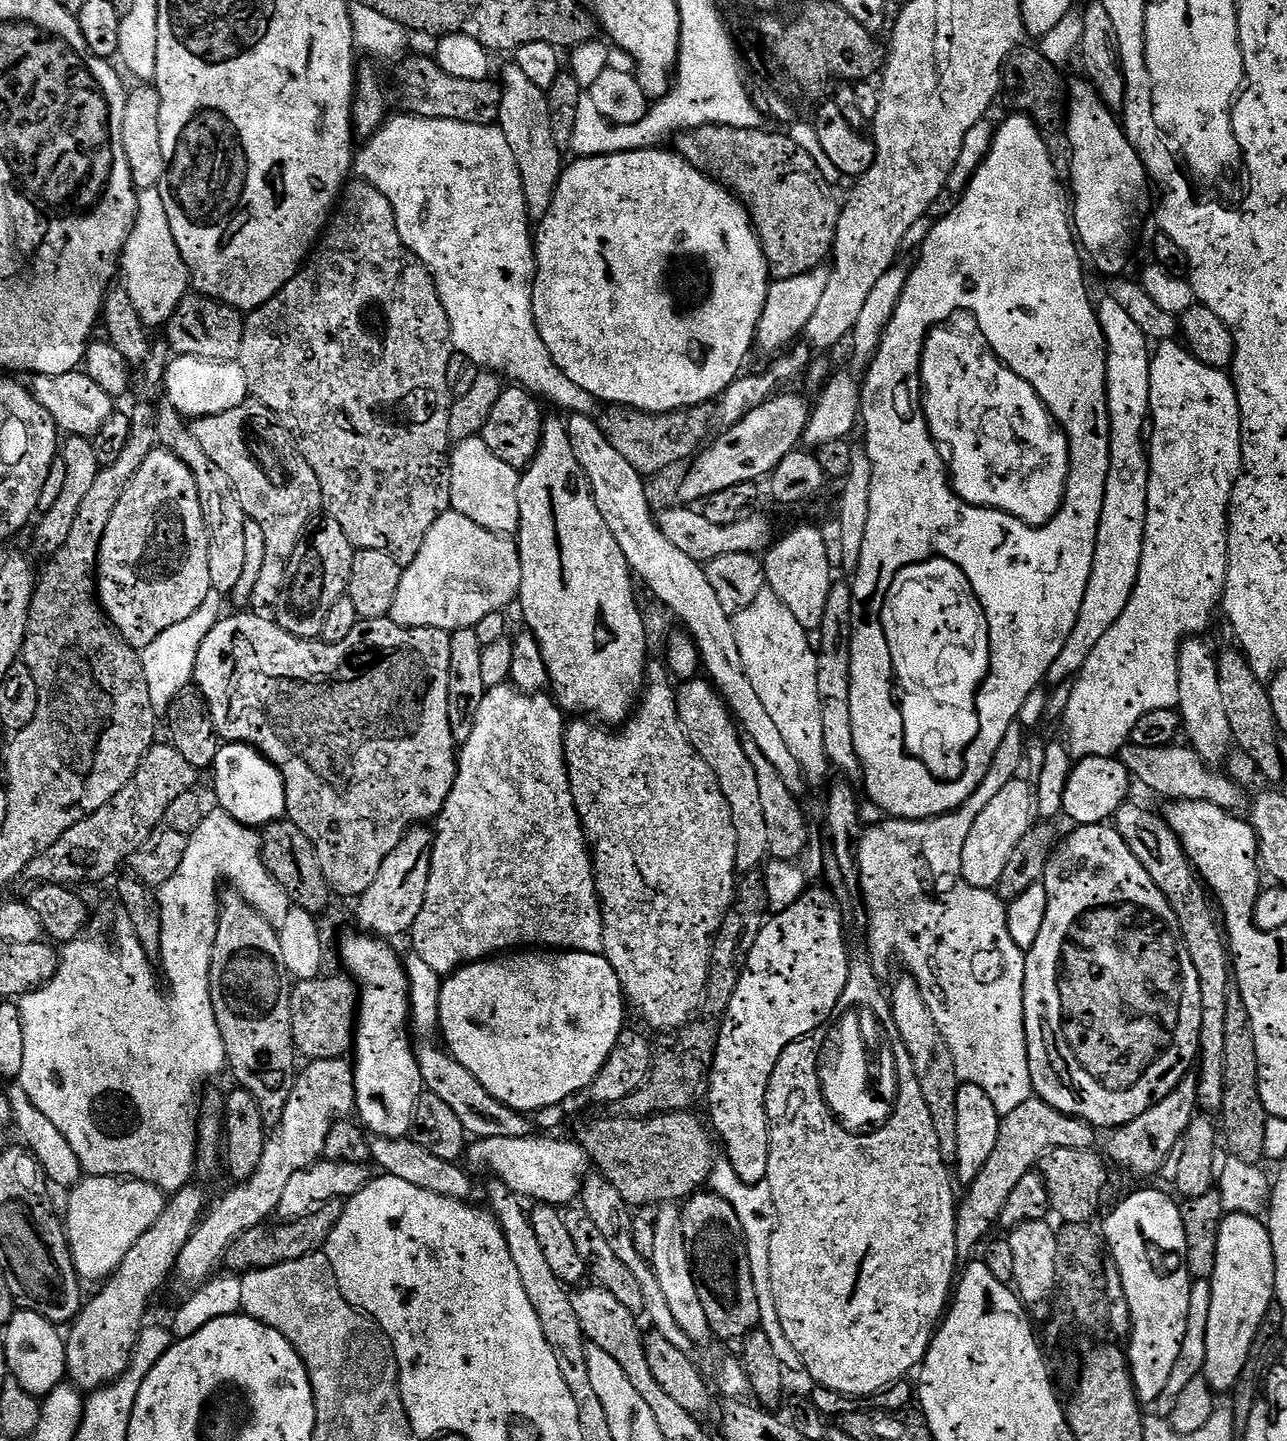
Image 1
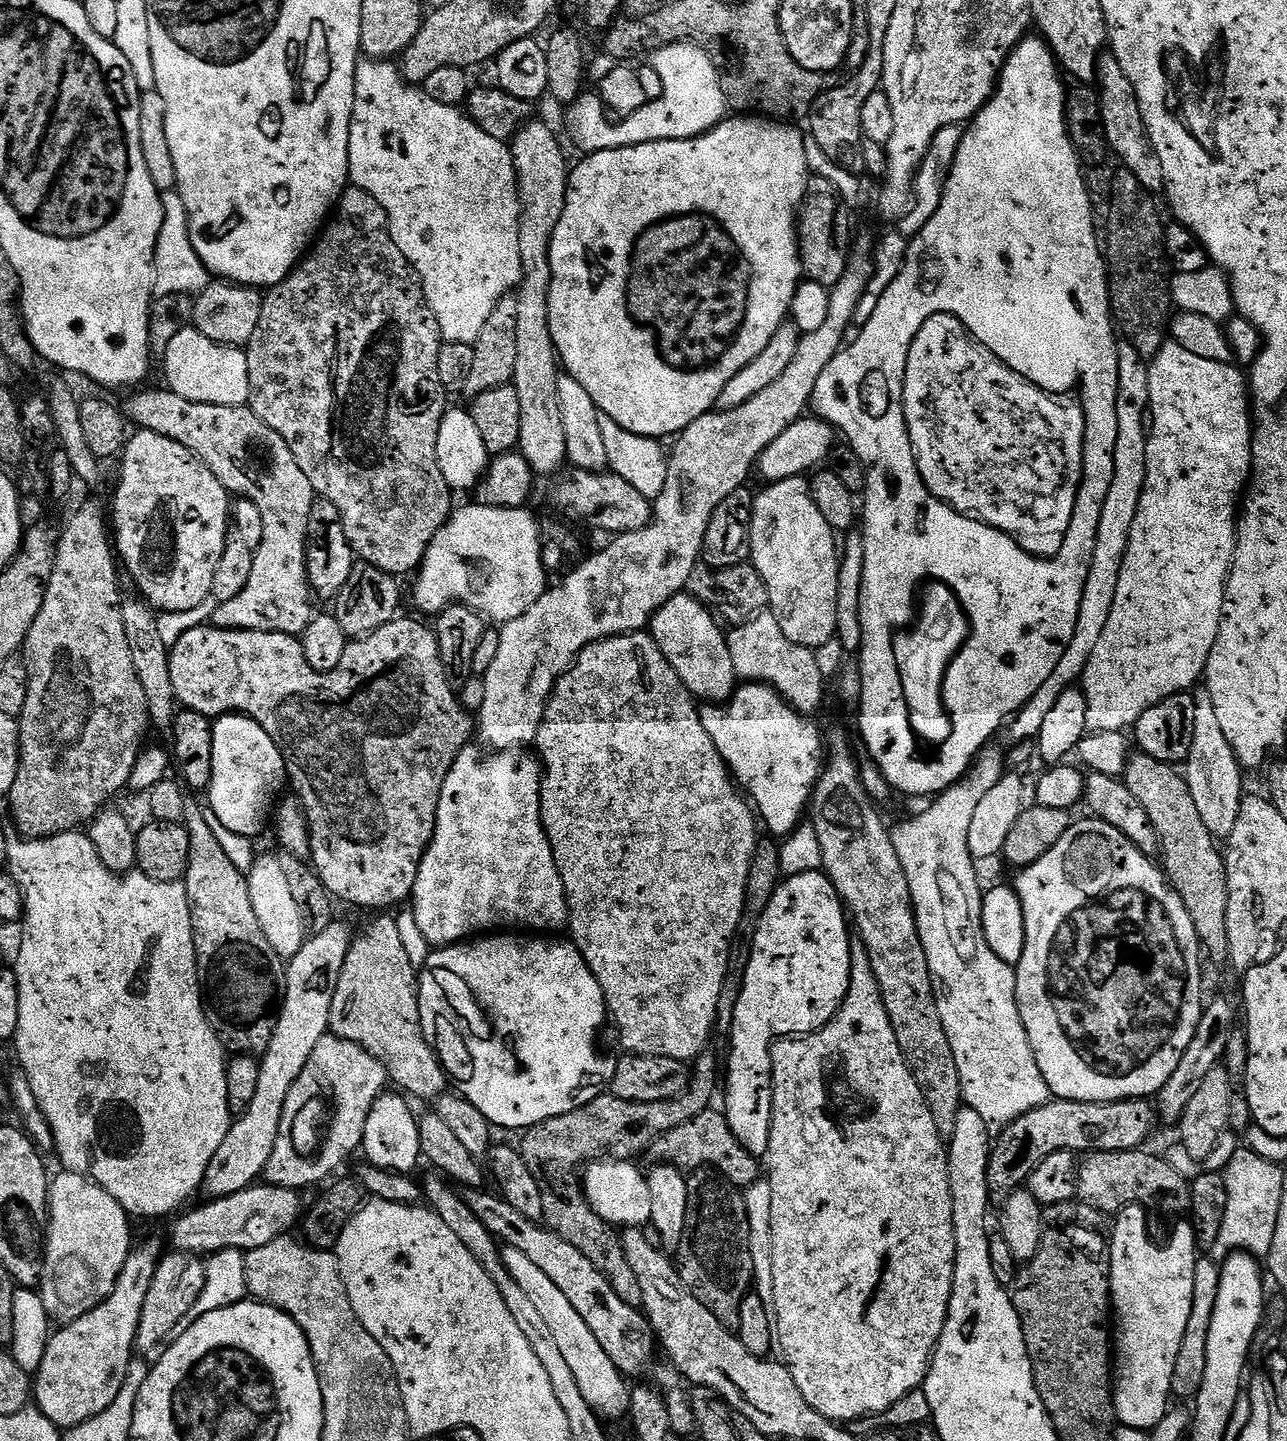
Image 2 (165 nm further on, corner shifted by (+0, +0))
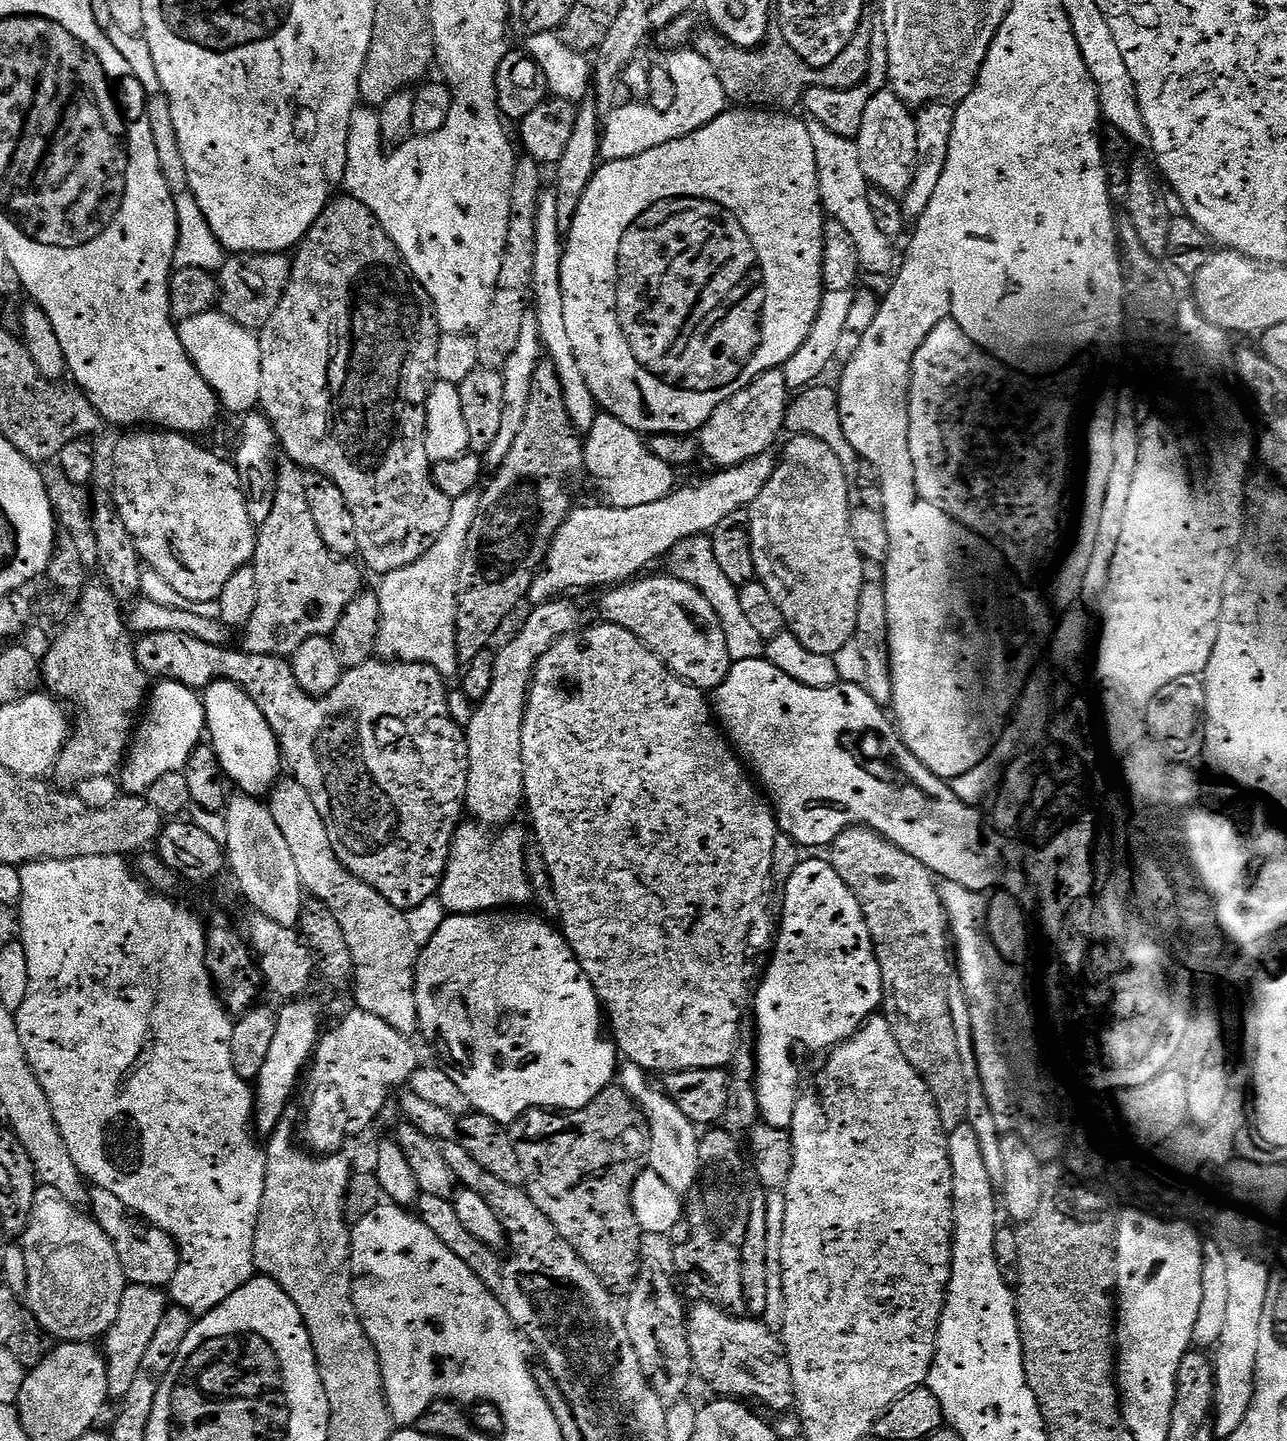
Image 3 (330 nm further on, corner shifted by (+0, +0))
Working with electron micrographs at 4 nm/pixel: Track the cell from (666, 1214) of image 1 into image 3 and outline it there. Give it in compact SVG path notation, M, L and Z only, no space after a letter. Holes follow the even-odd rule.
M621 1063L618 1068L618 1084L623 1088L629 1100L640 1110L640 1115L646 1121L646 1135L648 1147L646 1160L651 1171L662 1178L662 1182L677 1194L686 1194L696 1187L696 1175L700 1173L698 1162L698 1135L697 1125L692 1124L678 1110L678 1106L668 1096L665 1096L659 1087L651 1084L649 1073L637 1064Z

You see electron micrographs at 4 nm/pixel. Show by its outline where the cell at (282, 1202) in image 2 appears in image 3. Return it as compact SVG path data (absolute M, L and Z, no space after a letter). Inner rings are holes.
M93 1187L90 1191L90 1202L91 1215L98 1222L98 1226L102 1226L106 1238L110 1238L114 1254L118 1254L118 1262L122 1262L125 1281L138 1286L167 1289L180 1261L180 1251L176 1249L172 1238L162 1229L155 1228L147 1220L133 1214L126 1205L118 1202L118 1198L114 1198L114 1194L110 1194L110 1190Z

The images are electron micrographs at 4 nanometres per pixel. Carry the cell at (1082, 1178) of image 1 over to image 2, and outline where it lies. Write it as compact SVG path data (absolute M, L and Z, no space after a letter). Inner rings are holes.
M1126 1150L1125 1152L1089 1152L1079 1161L1079 1199L1085 1200L1100 1212L1119 1214L1130 1204L1142 1204L1153 1213L1184 1218L1192 1211L1192 1186L1172 1164L1149 1150Z

